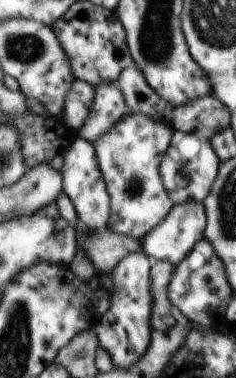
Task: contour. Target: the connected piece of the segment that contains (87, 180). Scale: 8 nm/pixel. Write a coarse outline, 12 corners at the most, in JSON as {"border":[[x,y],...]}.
{"border":[[77,136],[60,169],[88,228],[107,228],[110,199],[92,143]]}

